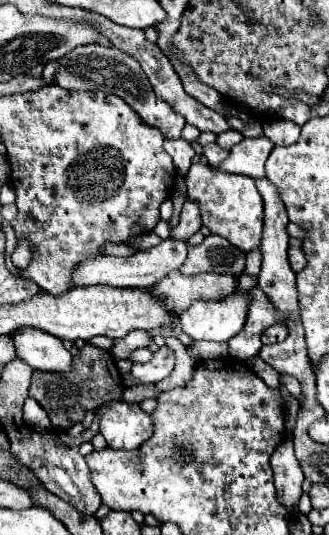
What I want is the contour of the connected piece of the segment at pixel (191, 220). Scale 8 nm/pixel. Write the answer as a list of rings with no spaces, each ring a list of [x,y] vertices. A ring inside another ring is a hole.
[[[186,201],[182,207],[182,215],[178,225],[172,229],[170,239],[174,241],[188,241],[188,237],[192,237],[196,231],[200,231],[202,221],[200,221],[200,209],[196,203]]]

